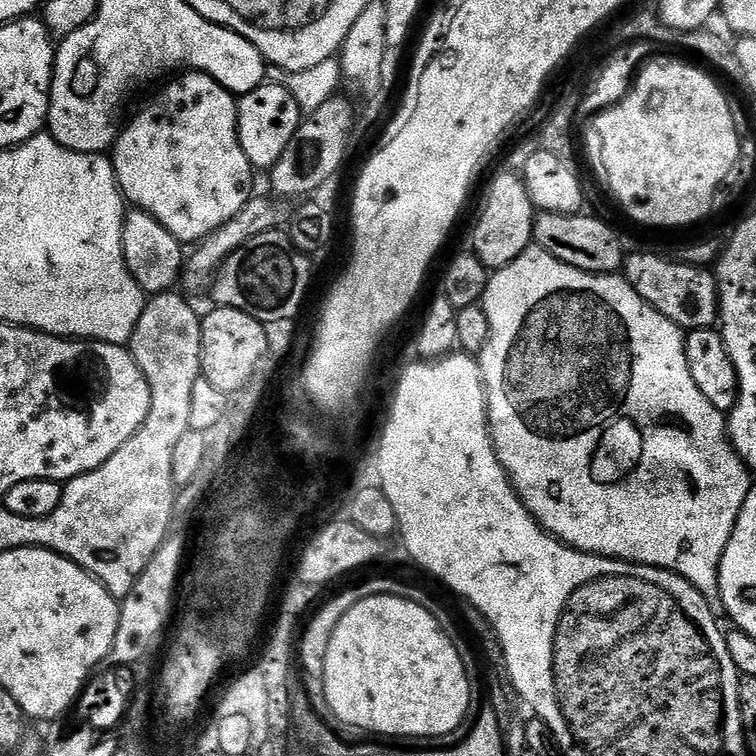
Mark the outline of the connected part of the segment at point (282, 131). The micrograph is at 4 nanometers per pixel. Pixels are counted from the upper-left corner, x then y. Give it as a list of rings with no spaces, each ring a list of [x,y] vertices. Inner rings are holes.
[[[265,82],[250,90],[250,94],[239,97],[236,129],[242,150],[253,169],[272,169],[285,152],[301,121],[302,113],[298,102],[281,85]]]

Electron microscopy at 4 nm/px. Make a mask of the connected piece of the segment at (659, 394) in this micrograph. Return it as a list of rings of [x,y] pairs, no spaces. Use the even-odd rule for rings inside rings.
[[[530,246],[522,255],[514,258],[514,262],[510,262],[505,268],[495,269],[487,277],[482,307],[486,318],[490,322],[490,338],[483,350],[478,354],[478,363],[480,373],[484,379],[484,390],[488,394],[488,426],[492,430],[492,445],[496,451],[498,462],[506,470],[512,489],[516,491],[528,513],[544,527],[549,536],[555,536],[557,540],[561,540],[563,544],[569,544],[571,548],[577,548],[579,552],[589,552],[595,556],[608,556],[611,560],[626,560],[629,564],[645,564],[648,568],[664,568],[667,572],[676,572],[682,578],[686,578],[686,582],[693,584],[709,602],[719,601],[720,583],[718,582],[718,574],[720,573],[722,554],[726,550],[726,542],[730,542],[730,534],[738,522],[738,514],[746,502],[749,490],[754,486],[754,480],[752,480],[753,473],[748,465],[740,459],[740,455],[732,448],[732,441],[728,439],[725,413],[714,410],[714,406],[710,406],[710,402],[706,402],[702,390],[698,390],[698,386],[694,386],[694,378],[690,378],[690,366],[686,366],[685,329],[680,328],[674,322],[670,322],[670,318],[666,318],[658,310],[654,310],[654,306],[650,306],[650,302],[646,302],[641,298],[638,290],[634,290],[634,286],[630,286],[623,275],[583,272],[558,258],[554,258],[546,250],[535,246]]]

